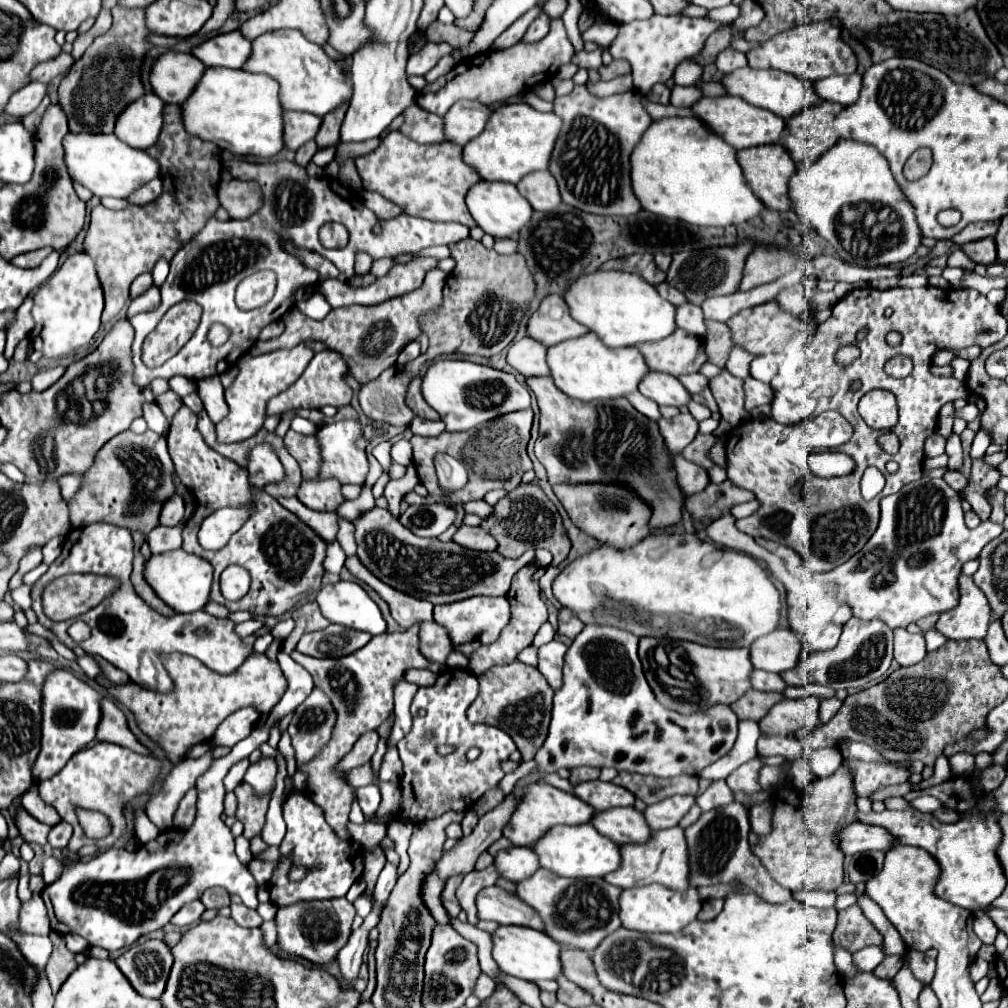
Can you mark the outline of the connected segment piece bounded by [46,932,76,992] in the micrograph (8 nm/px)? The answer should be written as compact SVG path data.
M50 932L50 940L54 944L54 952L52 952L50 960L48 960L46 974L48 974L52 990L58 992L60 986L66 982L66 978L76 970L76 962L74 962L74 954L66 948L62 934Z

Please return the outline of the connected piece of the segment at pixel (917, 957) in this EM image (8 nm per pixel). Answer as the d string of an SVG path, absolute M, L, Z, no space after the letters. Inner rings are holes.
M908 950L908 960L906 960L908 968L912 970L912 974L922 982L922 984L930 984L934 978L934 970L936 970L936 960L924 956L924 952L918 950Z

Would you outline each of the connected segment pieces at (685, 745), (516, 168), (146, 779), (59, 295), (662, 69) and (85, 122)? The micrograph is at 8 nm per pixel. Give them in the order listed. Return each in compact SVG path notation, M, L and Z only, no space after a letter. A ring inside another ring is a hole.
M584 626L574 638L564 660L564 686L554 692L552 720L544 746L536 752L536 762L542 772L578 766L612 766L618 772L638 772L652 776L698 776L706 766L728 754L738 736L738 716L730 706L710 706L706 712L678 714L664 708L648 686L642 664L638 660L638 638L630 632L612 626Z
M524 102L502 104L492 110L488 126L464 146L464 162L472 166L482 180L500 180L518 184L518 180L536 170L548 170L548 160L560 132L560 118L554 112L538 112Z
M94 742L92 746L76 752L58 774L54 774L48 780L42 780L38 784L38 790L40 790L42 800L52 804L56 812L60 814L60 818L74 826L74 834L70 838L68 850L76 854L76 850L82 848L84 844L110 848L118 840L118 836L124 832L124 816L122 816L124 804L132 800L136 794L144 792L154 782L158 772L160 772L160 762L152 756L142 756L124 746L110 744L110 742ZM76 808L88 808L88 810L104 814L112 826L112 832L102 840L88 838L78 824Z
M88 254L68 256L66 262L48 278L34 294L34 330L30 342L36 350L42 350L46 358L62 358L74 354L78 348L90 344L92 336L100 328L100 314L104 308L102 286L96 278L94 260Z
M654 14L648 20L636 20L628 24L620 24L618 36L610 44L610 54L618 60L628 60L632 66L634 88L640 94L646 94L654 84L666 82L672 78L674 68L682 62L698 54L704 46L704 40L718 30L722 24L706 20L706 18L686 18L686 16L658 16Z
M114 6L112 16L112 28L92 42L92 46L80 60L72 64L72 70L60 82L60 106L68 116L70 132L112 134L118 114L144 94L140 82L140 62L152 48L152 44L144 42L148 34L148 28L144 24L144 10L124 10L120 6Z

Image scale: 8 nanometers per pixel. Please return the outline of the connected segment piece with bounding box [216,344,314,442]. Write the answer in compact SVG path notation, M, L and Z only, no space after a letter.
M298 344L296 348L278 348L272 352L266 352L262 356L246 356L238 362L238 376L230 388L226 388L226 402L230 406L228 416L216 424L218 440L220 442L238 442L244 438L254 436L260 426L264 424L264 408L266 402L284 392L290 384L298 380L298 376L304 372L306 364L312 360L314 352L306 344Z

